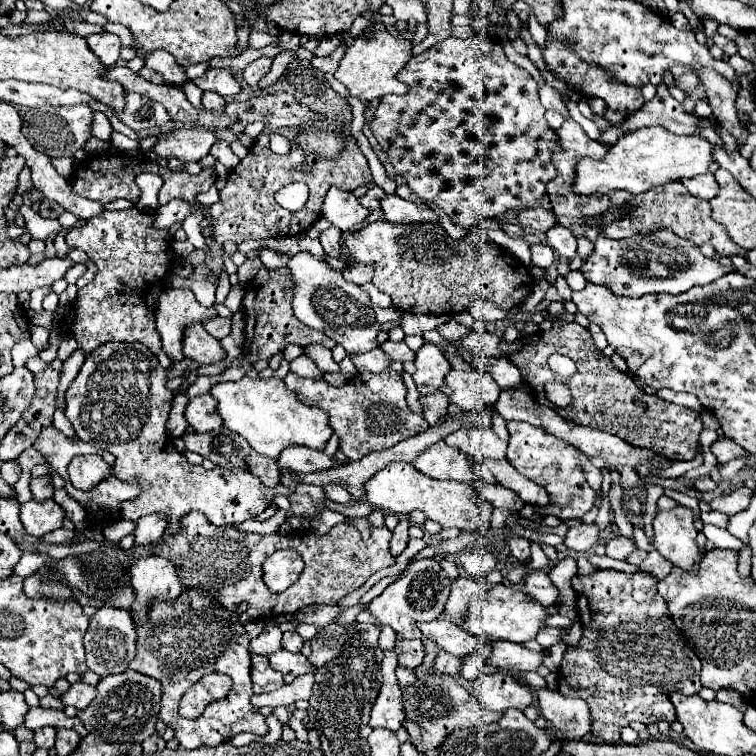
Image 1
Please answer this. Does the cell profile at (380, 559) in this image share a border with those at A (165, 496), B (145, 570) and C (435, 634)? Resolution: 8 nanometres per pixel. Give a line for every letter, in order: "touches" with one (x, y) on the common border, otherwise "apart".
A: touches (200, 513)
B: touches (173, 564)
C: apart

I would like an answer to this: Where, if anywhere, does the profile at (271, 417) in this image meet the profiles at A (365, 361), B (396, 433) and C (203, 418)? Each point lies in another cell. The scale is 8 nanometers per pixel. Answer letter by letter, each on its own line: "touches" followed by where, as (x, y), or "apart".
A: apart
B: touches (309, 405)
C: touches (216, 408)

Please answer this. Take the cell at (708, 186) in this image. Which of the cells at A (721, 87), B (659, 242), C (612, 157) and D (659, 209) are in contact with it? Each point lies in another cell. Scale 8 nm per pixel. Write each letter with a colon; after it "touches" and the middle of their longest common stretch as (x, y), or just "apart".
A: apart
B: apart
C: touches (695, 176)
D: touches (691, 193)

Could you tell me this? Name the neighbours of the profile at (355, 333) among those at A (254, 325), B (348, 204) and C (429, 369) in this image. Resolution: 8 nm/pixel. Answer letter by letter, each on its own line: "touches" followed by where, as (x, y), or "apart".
A: touches (296, 316)
B: apart
C: apart

